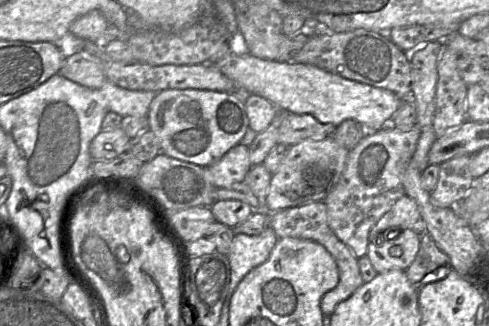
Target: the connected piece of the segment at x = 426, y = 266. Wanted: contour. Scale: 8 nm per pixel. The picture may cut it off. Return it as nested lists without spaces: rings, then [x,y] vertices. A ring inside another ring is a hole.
[[[425,232],[420,238],[420,248],[414,261],[405,271],[410,284],[419,291],[425,284],[445,277],[451,269],[448,255]]]

